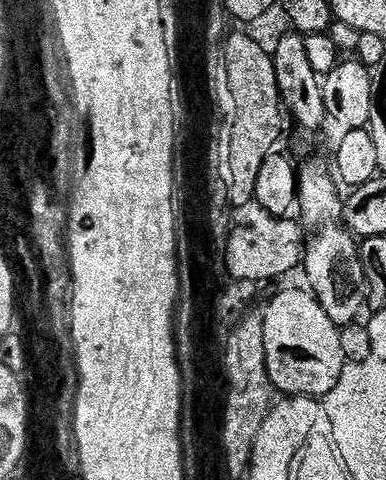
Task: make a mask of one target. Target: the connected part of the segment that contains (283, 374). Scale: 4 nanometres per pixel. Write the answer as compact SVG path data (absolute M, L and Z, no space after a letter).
M283 289L271 302L267 309L262 310L263 326L265 327L265 359L267 360L267 374L272 386L279 389L287 397L313 397L316 399L326 398L343 374L345 360L341 349L340 326L325 315L325 307L321 307L315 294L303 289Z

